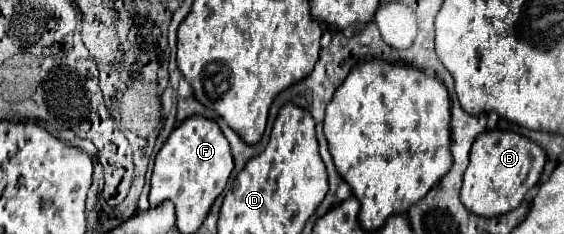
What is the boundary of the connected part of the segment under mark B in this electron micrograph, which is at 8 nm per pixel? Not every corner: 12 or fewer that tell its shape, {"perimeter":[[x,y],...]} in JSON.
{"perimeter":[[511,130],[477,136],[461,202],[477,216],[521,204],[545,150]]}

